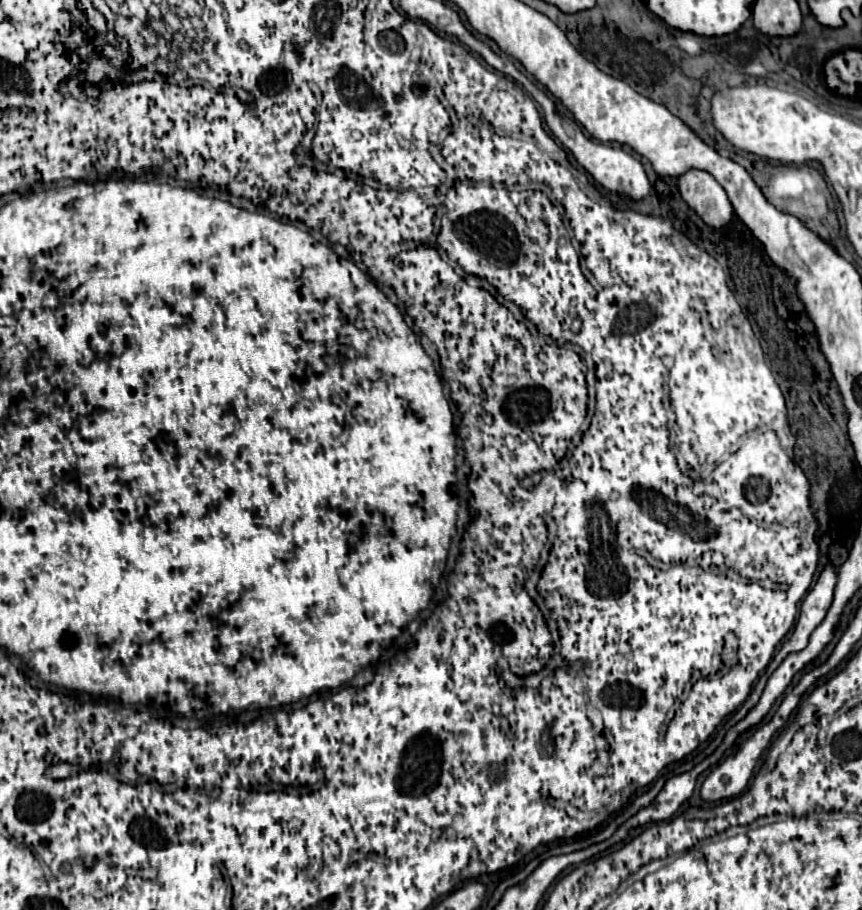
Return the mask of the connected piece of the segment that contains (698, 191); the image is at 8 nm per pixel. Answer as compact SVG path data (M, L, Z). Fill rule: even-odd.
M689 170L679 176L679 192L691 210L711 228L719 230L731 224L735 212L721 184L703 170Z

